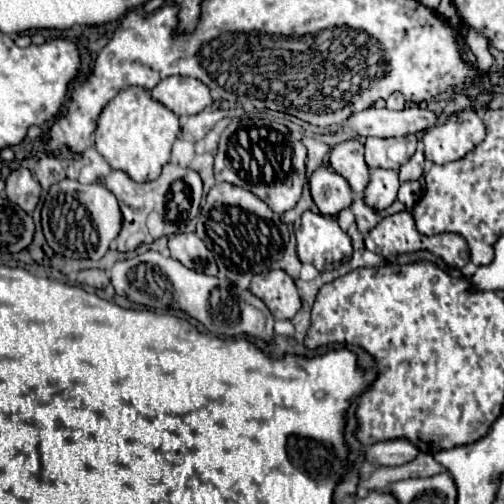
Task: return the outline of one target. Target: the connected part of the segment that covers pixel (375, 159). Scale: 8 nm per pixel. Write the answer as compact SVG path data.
M415 134L399 138L367 138L365 142L365 162L369 168L389 168L399 170L409 156L413 156L417 146Z

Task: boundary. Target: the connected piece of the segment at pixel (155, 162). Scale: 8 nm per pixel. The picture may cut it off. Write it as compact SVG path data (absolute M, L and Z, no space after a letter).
M139 86L123 88L101 112L95 130L95 148L111 164L125 170L137 182L155 180L169 162L171 146L179 136L179 118L165 104L157 102L149 90Z

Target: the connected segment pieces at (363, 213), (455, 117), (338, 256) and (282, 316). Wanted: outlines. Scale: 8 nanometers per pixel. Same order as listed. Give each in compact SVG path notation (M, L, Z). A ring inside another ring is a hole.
M355 198L353 204L351 204L351 212L355 214L355 220L357 220L357 226L361 232L369 232L371 226L375 226L379 222L379 216L373 208L369 208L363 198Z
M475 110L451 114L441 126L429 128L423 136L425 156L435 164L461 160L485 138L483 120Z
M305 212L297 236L297 256L313 264L319 272L345 262L353 254L351 238L343 232L333 216Z
M285 270L253 276L249 290L267 304L275 320L291 320L301 308L295 280Z

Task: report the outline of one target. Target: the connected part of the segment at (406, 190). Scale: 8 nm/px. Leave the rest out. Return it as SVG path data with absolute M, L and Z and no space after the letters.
M403 182L399 188L399 202L403 202L407 206L407 210L411 210L417 200L421 196L421 184L419 182Z

